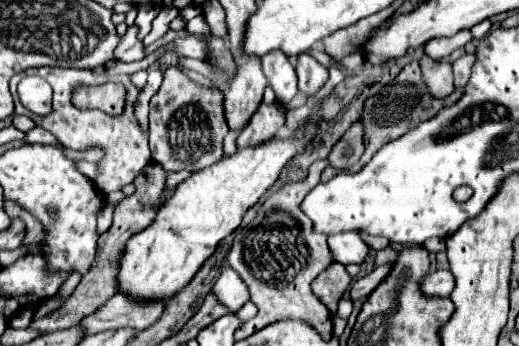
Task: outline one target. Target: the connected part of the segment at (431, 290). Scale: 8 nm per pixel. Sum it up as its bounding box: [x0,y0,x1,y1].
[421,270,453,296]

